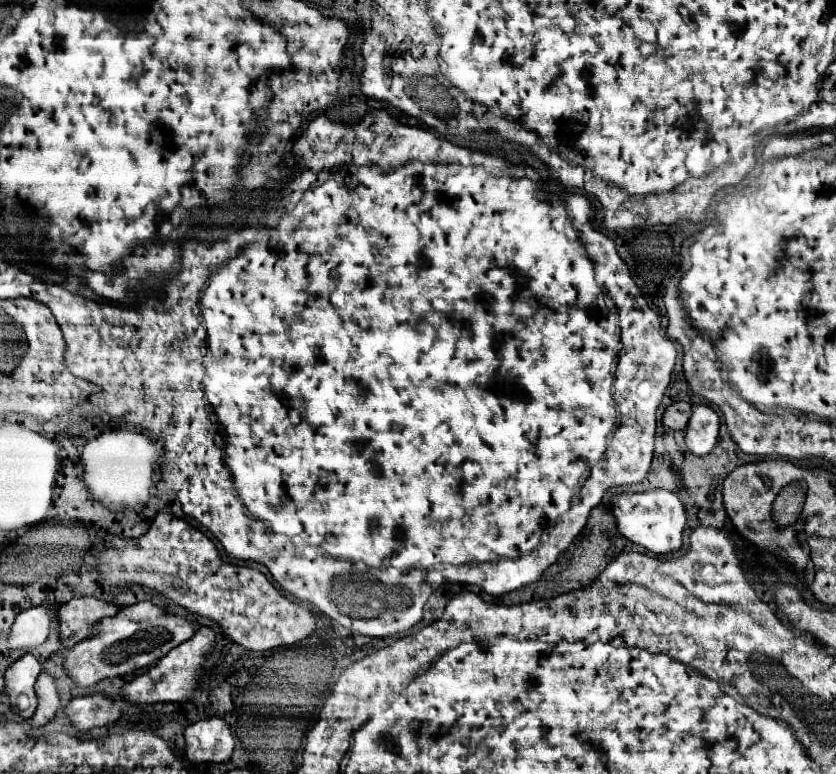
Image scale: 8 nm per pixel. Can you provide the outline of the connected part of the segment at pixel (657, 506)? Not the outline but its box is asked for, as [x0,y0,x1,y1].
[611,489,687,555]

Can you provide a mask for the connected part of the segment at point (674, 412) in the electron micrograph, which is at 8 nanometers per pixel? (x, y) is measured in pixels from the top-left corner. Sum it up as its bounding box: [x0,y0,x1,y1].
[663,401,691,429]

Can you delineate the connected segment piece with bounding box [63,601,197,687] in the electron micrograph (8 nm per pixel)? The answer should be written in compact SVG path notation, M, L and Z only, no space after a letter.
M143 601L125 607L115 617L105 617L93 627L93 631L95 633L91 637L79 641L63 657L63 667L67 675L81 687L89 687L101 679L129 675L137 669L143 669L145 665L165 657L171 649L175 649L183 641L191 639L193 633L197 631L197 625L189 623L183 617L169 615L149 601Z

